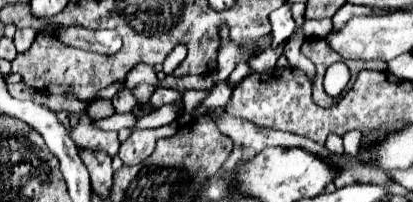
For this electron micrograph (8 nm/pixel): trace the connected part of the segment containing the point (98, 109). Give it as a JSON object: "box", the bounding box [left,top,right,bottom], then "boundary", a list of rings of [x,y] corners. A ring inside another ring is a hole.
{"box":[86,99,114,119],"boundary":[[[94,99],[86,113],[92,117],[92,119],[104,119],[104,117],[110,117],[114,113],[114,107],[112,107],[112,101],[110,99]]]}

